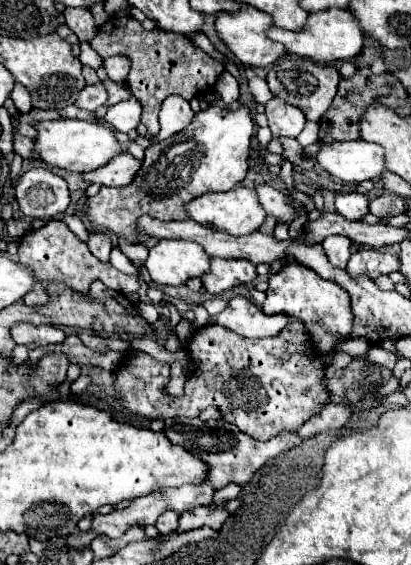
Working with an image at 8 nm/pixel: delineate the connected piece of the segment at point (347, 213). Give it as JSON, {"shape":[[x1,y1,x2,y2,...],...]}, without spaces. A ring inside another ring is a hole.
{"shape":[[363,193,337,195,335,209,349,221,361,221,369,213,369,199]]}

